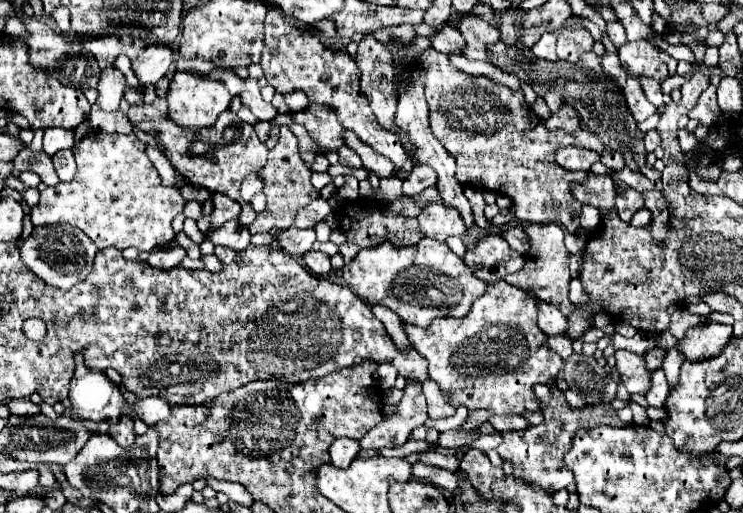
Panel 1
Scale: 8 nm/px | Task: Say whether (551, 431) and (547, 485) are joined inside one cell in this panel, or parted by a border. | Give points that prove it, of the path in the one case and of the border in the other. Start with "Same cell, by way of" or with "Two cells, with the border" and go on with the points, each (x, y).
Same cell, by way of (535, 466)

